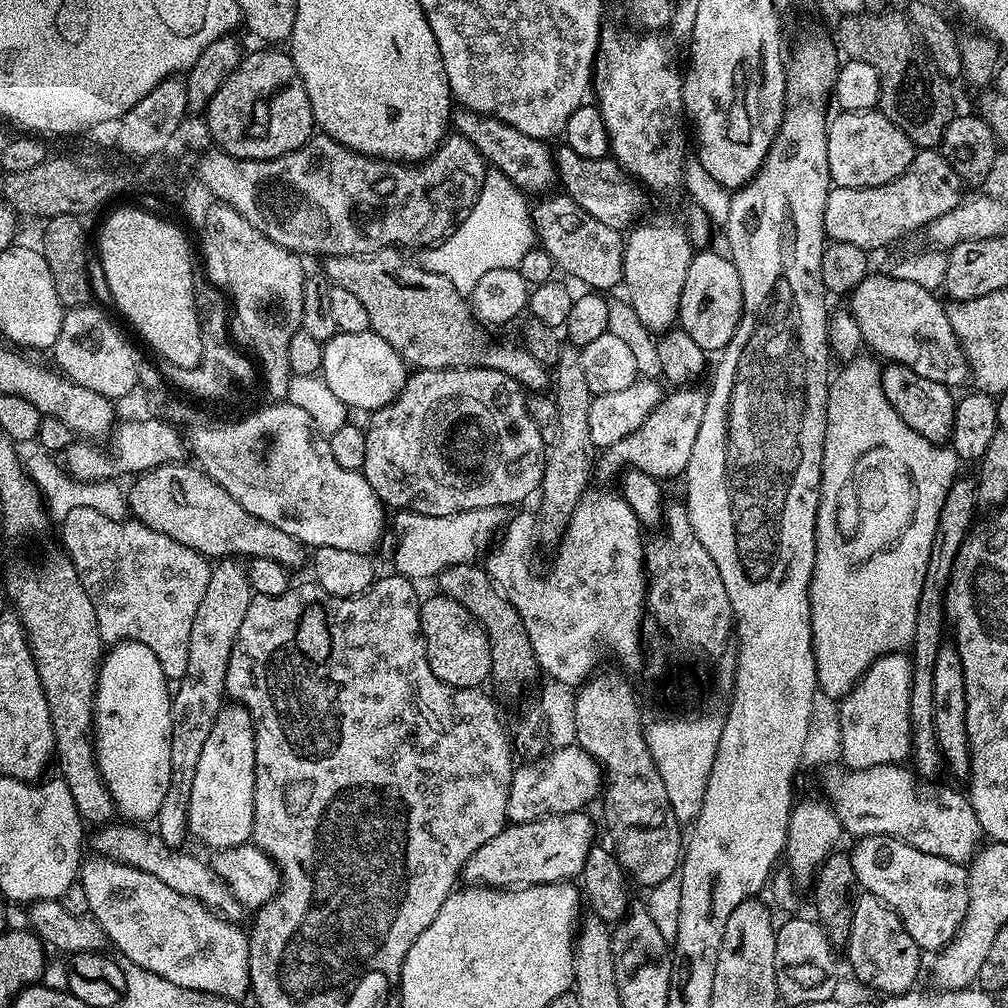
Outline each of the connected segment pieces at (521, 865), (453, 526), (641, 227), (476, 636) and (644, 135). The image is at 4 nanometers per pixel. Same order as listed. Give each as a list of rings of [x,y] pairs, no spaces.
[[[581,810],[560,815],[543,816],[534,821],[511,823],[494,838],[490,838],[490,842],[478,846],[478,850],[474,850],[474,854],[470,854],[470,858],[464,863],[463,883],[468,886],[487,886],[508,890],[513,886],[575,881],[581,870],[584,869],[586,858],[594,846],[595,840],[592,839],[596,836],[596,828],[592,825],[592,820],[587,814],[587,811]]]
[[[479,508],[459,512],[454,516],[423,516],[417,512],[400,510],[393,516],[396,517],[393,520],[391,517],[390,528],[391,531],[392,528],[396,531],[396,553],[392,556],[393,562],[396,563],[395,571],[401,576],[407,576],[413,582],[428,580],[431,576],[433,579],[439,572],[455,564],[473,563],[497,539],[498,533],[506,523],[506,512],[502,508]]]
[[[668,220],[661,224],[644,223],[637,223],[627,233],[622,288],[628,291],[626,300],[632,305],[634,314],[638,314],[638,322],[653,334],[663,334],[677,323],[682,286],[686,286],[686,270],[690,270],[694,249],[683,223],[671,224]]]
[[[435,594],[429,600],[425,599],[420,606],[420,633],[424,636],[426,654],[430,662],[430,670],[442,682],[446,682],[451,688],[480,688],[483,680],[487,681],[492,674],[492,663],[490,662],[490,642],[484,628],[458,602],[454,602],[449,596]]]
[[[624,28],[600,29],[600,47],[596,54],[596,63],[594,65],[594,103],[602,114],[602,122],[606,124],[606,134],[608,135],[608,147],[610,149],[611,159],[615,160],[629,176],[635,178],[649,193],[652,192],[672,192],[675,188],[679,189],[684,183],[684,161],[688,144],[690,148],[690,136],[684,133],[684,124],[686,128],[686,113],[684,110],[684,81],[682,79],[681,69],[676,69],[672,65],[672,52],[668,49],[668,44],[664,40],[659,40],[656,34],[641,34],[639,31],[631,30],[627,32]]]

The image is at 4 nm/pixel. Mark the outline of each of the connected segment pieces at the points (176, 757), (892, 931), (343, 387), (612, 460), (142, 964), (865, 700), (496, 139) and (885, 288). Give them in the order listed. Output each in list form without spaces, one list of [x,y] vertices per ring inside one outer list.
[[[236,558],[221,559],[212,569],[206,594],[202,594],[202,602],[198,602],[198,610],[190,626],[190,662],[186,662],[186,674],[175,685],[172,696],[170,786],[154,818],[154,824],[160,827],[157,828],[158,835],[171,848],[180,848],[183,840],[190,836],[188,807],[190,790],[194,787],[194,774],[198,770],[198,758],[202,754],[202,745],[214,727],[214,718],[218,718],[226,703],[224,683],[230,654],[234,650],[238,629],[242,627],[242,618],[246,618],[246,610],[253,595],[247,567]]]
[[[860,894],[855,897],[854,918],[850,922],[850,938],[846,945],[848,964],[852,972],[868,988],[880,992],[884,996],[901,996],[903,992],[913,991],[916,975],[920,972],[920,956],[922,950],[910,938],[906,926],[900,921],[900,916],[893,908],[888,907],[876,896]]]
[[[374,331],[358,334],[337,332],[335,336],[323,341],[323,345],[320,367],[322,378],[326,386],[330,386],[330,390],[334,390],[334,394],[342,398],[342,402],[348,405],[349,409],[361,408],[365,414],[371,414],[385,408],[398,398],[398,394],[404,389],[404,383],[408,381],[409,365],[397,354],[394,346],[386,342],[386,338]]]
[[[680,386],[670,391],[663,397],[660,404],[650,413],[642,426],[634,430],[632,434],[627,434],[624,438],[619,438],[618,442],[603,449],[598,456],[598,470],[604,476],[612,476],[623,473],[629,468],[637,468],[646,474],[657,478],[664,476],[676,476],[687,473],[690,454],[694,454],[694,442],[698,438],[698,430],[702,426],[702,418],[706,414],[706,402],[708,401],[707,391],[700,386]]]
[[[99,854],[81,863],[78,882],[85,888],[91,919],[99,922],[108,935],[109,945],[121,952],[124,960],[134,962],[140,968],[150,970],[174,986],[208,992],[212,996],[225,996],[228,1000],[245,999],[250,992],[248,978],[249,937],[233,921],[205,908],[194,898],[170,890],[166,882],[154,878],[154,874],[119,864]]]
[[[893,654],[877,656],[872,665],[864,672],[848,695],[839,701],[841,750],[843,763],[849,769],[876,767],[879,764],[903,765],[907,756],[913,755],[911,726],[911,682],[912,661],[907,655]]]
[[[460,106],[453,111],[450,117],[451,127],[462,138],[466,138],[478,154],[495,171],[500,172],[510,181],[514,187],[525,194],[548,194],[557,187],[558,173],[556,171],[556,157],[553,149],[547,143],[538,138],[530,138],[522,134],[522,130],[514,130],[506,122],[502,122],[493,116],[483,116],[480,112],[472,112],[470,109]]]
[[[868,274],[850,293],[850,313],[861,328],[863,343],[872,347],[869,349],[877,357],[913,368],[922,378],[955,386],[969,375],[968,360],[950,326],[947,307],[940,305],[938,296],[896,276]]]

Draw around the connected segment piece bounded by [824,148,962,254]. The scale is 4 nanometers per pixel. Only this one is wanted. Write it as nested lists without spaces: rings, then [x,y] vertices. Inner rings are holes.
[[[921,148],[910,162],[907,170],[898,178],[886,182],[882,186],[869,188],[838,188],[833,187],[826,198],[824,211],[824,234],[829,241],[848,242],[851,245],[864,248],[868,254],[874,253],[875,248],[884,248],[911,232],[927,229],[936,218],[954,210],[962,202],[960,196],[962,182],[946,156],[940,155],[936,148]]]

